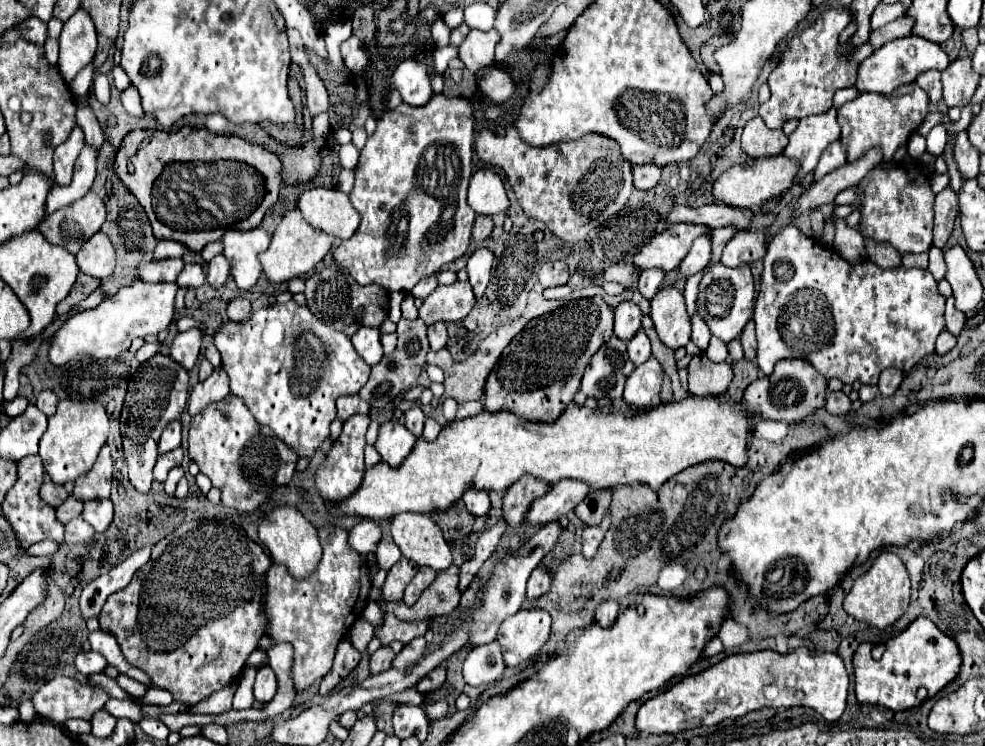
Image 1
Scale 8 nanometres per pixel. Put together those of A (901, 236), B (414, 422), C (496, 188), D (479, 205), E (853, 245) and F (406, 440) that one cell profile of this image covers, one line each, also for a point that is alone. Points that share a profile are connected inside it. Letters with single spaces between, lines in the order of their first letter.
A
B
C D
E
F

